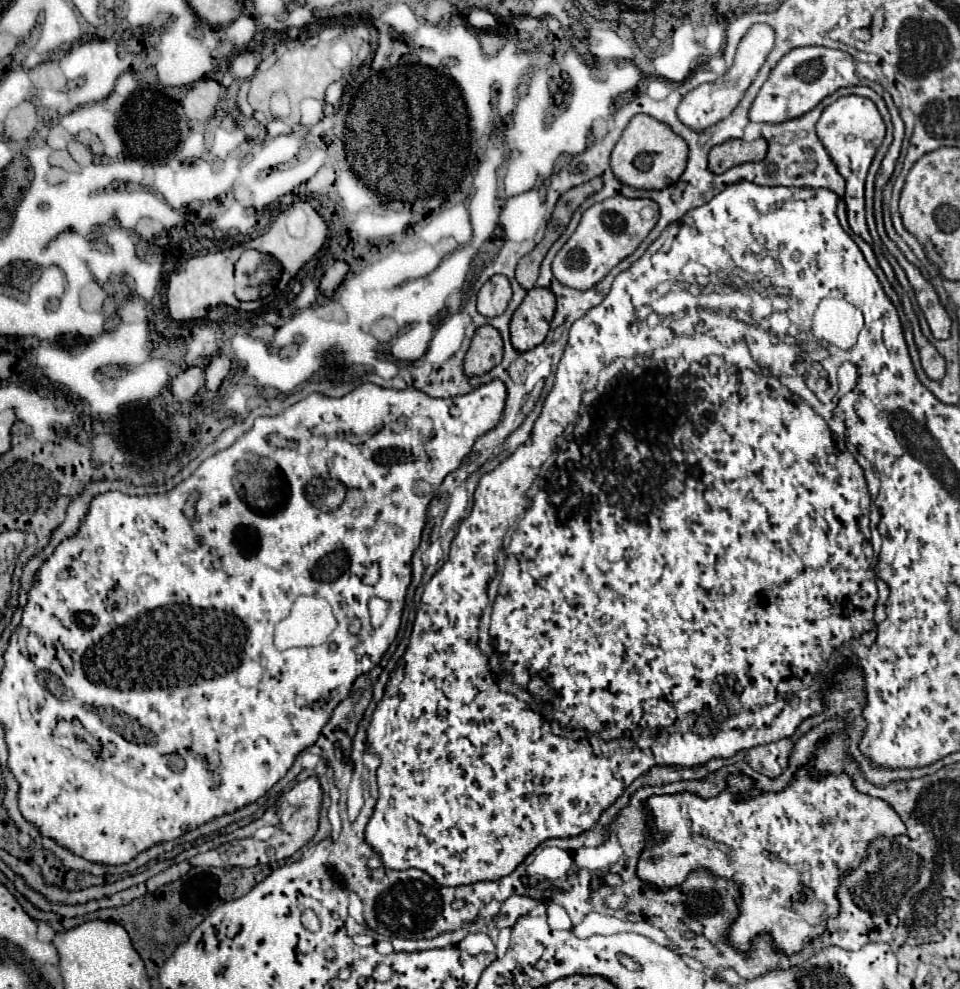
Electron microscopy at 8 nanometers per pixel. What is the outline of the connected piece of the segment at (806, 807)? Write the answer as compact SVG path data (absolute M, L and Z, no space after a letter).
M799 766L789 786L779 792L759 792L753 798L747 798L747 792L755 786L755 780L743 772L731 774L727 778L725 790L713 798L703 798L695 792L679 794L661 794L649 796L643 802L645 814L651 816L647 824L649 836L663 838L663 842L647 842L645 850L639 854L637 878L645 880L651 888L667 892L683 884L693 870L711 870L713 876L737 882L741 890L739 898L739 916L733 920L727 942L749 954L753 950L753 940L759 934L769 934L773 938L773 948L785 956L801 952L809 940L823 936L829 918L839 916L839 898L837 890L841 888L841 878L847 872L861 866L867 858L871 842L879 836L901 836L907 832L905 822L885 800L861 794L847 772L811 776L807 766Z

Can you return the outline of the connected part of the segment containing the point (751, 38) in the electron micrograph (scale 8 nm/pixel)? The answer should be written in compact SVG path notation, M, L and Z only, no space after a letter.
M753 24L747 34L741 38L739 46L737 46L737 54L733 60L733 66L715 82L709 84L701 84L695 90L691 90L679 104L677 108L677 116L683 124L687 124L693 130L705 130L713 124L717 124L719 120L727 118L731 114L731 110L739 104L739 100L743 98L745 90L749 88L749 84L755 80L759 68L763 66L767 54L771 52L775 44L775 32L769 24Z

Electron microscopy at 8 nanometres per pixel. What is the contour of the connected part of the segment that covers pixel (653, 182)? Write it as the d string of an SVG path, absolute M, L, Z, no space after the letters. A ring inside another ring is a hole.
M637 114L637 116L633 116L633 120L625 128L621 140L613 148L611 168L623 184L629 184L633 188L643 188L643 190L661 190L661 188L665 188L669 184L675 184L679 180L681 172L685 170L687 156L689 156L689 146L667 124L661 124L659 120L653 120L653 116ZM641 152L649 152L653 156L653 166L647 172L639 170L633 164L635 156L641 154Z

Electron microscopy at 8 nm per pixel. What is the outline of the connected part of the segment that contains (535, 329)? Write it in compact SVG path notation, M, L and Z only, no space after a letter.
M531 288L511 318L511 342L519 352L539 346L549 332L557 298L549 288Z

